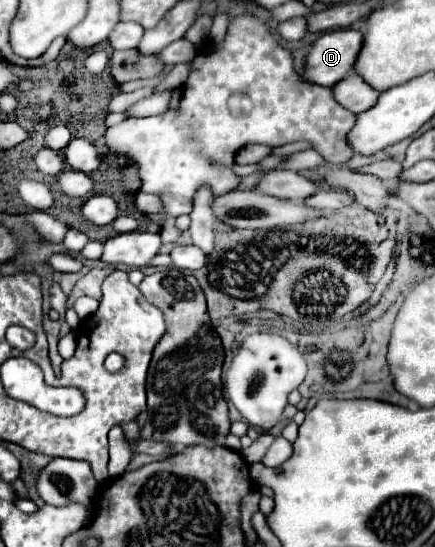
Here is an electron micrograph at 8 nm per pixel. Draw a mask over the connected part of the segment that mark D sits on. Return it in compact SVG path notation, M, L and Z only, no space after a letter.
M339 29L313 41L301 73L305 83L333 87L341 81L353 69L357 51L361 49L361 39L361 31Z

